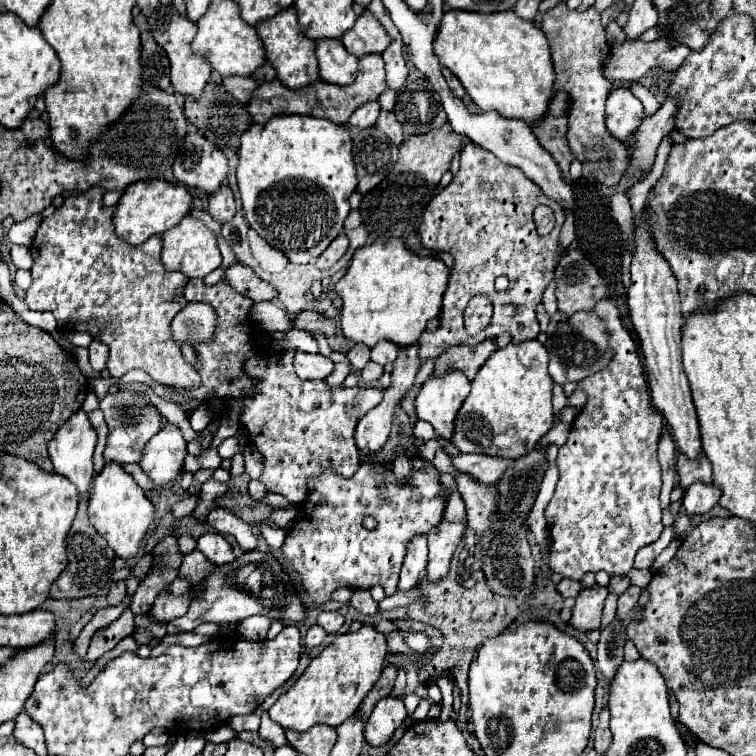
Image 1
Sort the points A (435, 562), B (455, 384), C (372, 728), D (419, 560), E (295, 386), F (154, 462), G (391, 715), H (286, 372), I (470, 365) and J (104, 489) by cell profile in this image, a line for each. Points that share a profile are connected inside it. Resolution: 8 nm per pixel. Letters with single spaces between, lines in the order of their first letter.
A
B
C G
D
E H
F
I
J

